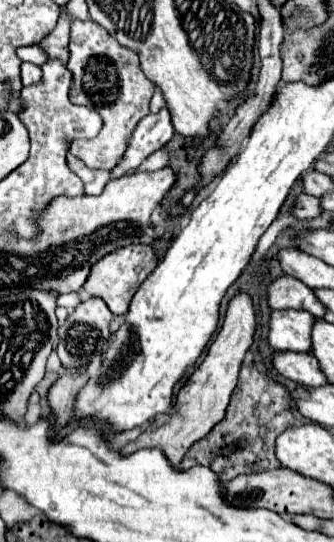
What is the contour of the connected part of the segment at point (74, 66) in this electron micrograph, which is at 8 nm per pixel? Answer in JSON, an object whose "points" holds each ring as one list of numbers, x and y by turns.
{"points":[[91,19,73,21,69,51,71,57,67,69,73,75,69,99,75,105,85,105,89,109,99,111,99,115,103,117,103,129,99,131,99,135,95,139,74,140,69,153,81,159,91,169,109,171,121,159,125,143,131,137,135,125,149,113,149,101,155,93,155,85,151,85,145,73,141,73,137,53,119,45,107,29,103,29]]}

